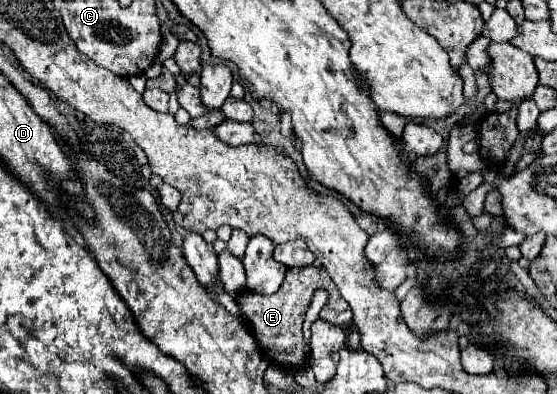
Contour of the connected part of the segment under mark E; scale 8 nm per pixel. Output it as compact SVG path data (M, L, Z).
M291 267L287 269L287 275L285 275L285 281L283 285L279 287L277 293L273 295L259 295L255 291L249 291L249 289L243 289L237 297L237 303L239 303L239 309L243 311L243 317L247 317L247 325L257 341L257 345L261 347L263 351L263 357L267 359L269 365L275 365L277 369L283 369L283 371L299 371L299 369L305 369L307 365L307 357L309 357L309 343L305 341L303 337L303 319L305 319L305 311L313 299L313 293L317 289L323 289L329 293L329 303L321 309L321 319L331 323L331 325L349 325L349 347L351 351L363 351L361 347L361 337L359 337L359 329L355 327L353 323L353 313L347 305L347 301L339 295L339 291L335 289L335 283L329 279L329 275L325 273L323 267Z

